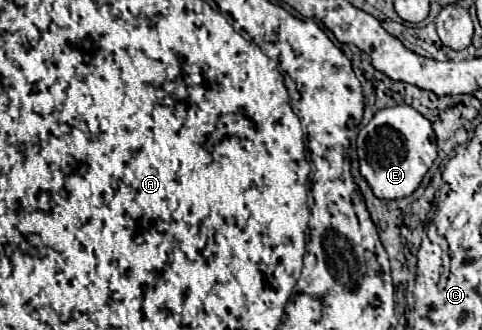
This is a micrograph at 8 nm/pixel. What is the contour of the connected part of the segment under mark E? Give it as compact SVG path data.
M397 105L379 109L357 137L359 171L379 199L411 195L437 159L437 143L431 123L413 107Z

